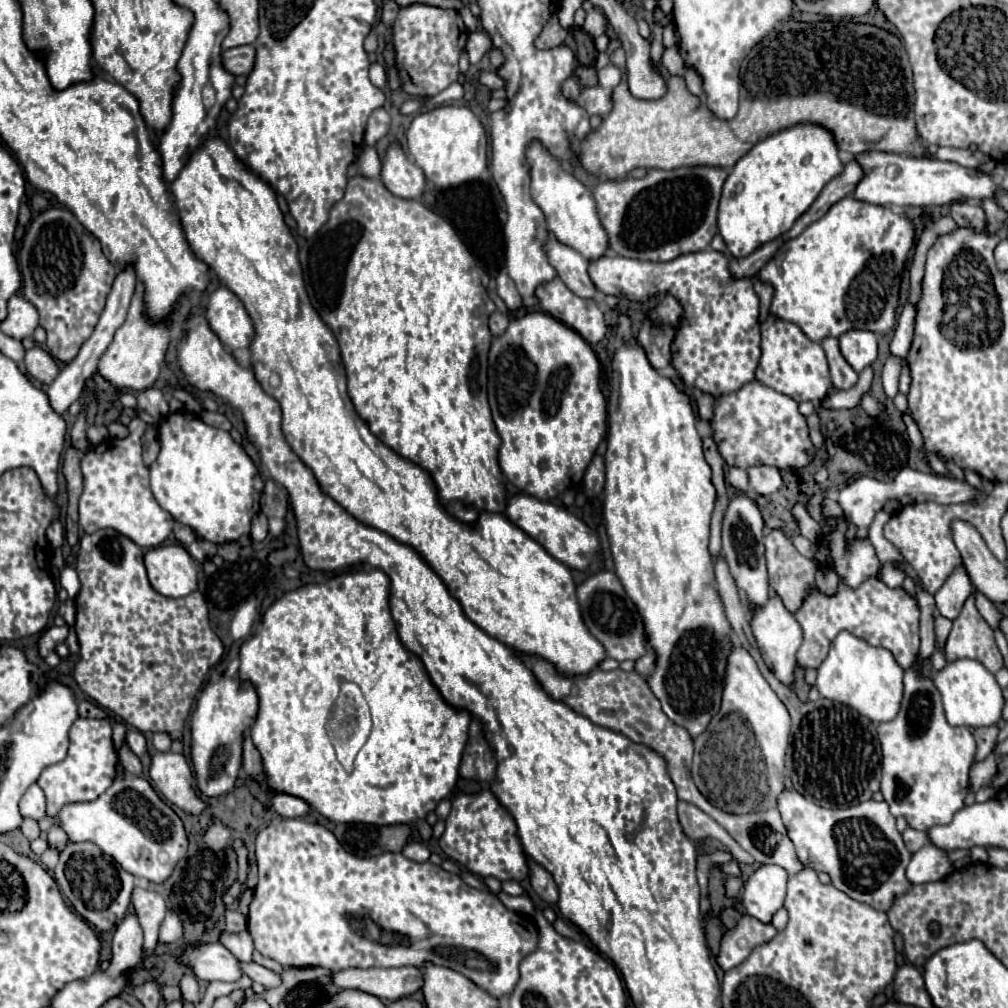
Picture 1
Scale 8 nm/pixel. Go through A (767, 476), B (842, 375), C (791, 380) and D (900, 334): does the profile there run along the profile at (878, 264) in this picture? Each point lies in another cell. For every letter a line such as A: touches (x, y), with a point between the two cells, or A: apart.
A: apart
B: touches (829, 336)
C: touches (796, 325)
D: touches (894, 324)

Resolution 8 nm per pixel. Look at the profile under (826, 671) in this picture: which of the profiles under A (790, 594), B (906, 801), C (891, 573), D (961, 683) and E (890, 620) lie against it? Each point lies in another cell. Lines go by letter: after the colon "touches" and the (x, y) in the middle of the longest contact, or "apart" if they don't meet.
A: apart
B: touches (900, 702)
C: apart
D: apart
E: touches (865, 642)

